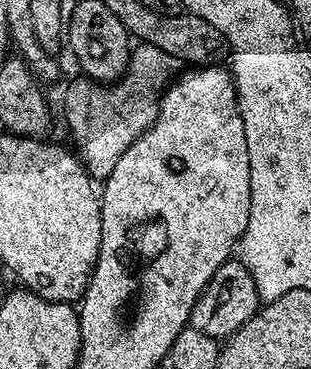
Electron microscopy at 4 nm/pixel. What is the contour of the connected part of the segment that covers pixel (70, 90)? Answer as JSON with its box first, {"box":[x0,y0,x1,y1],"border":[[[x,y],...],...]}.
{"box":[63,43,180,182],"border":[[[139,43],[131,50],[127,70],[114,84],[90,79],[68,83],[63,93],[63,117],[75,140],[74,148],[96,182],[106,181],[113,167],[117,167],[117,159],[146,131],[149,115],[158,113],[161,98],[180,65],[176,57],[161,51],[161,47]]]}

